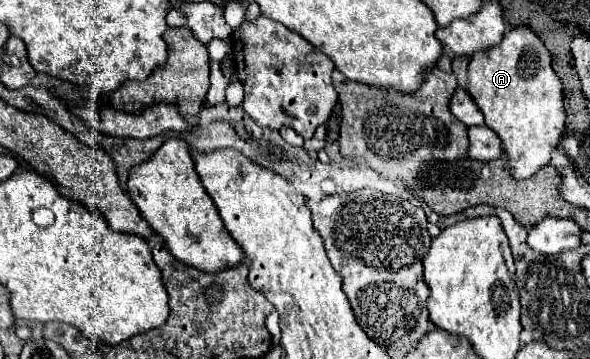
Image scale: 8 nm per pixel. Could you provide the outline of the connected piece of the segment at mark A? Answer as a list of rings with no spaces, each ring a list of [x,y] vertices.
[[[516,25],[508,29],[502,37],[502,41],[496,47],[490,47],[488,51],[478,51],[472,55],[468,65],[468,93],[484,113],[486,125],[496,131],[502,139],[502,145],[506,149],[506,155],[510,159],[510,169],[516,179],[528,179],[538,169],[550,163],[550,155],[560,143],[564,135],[564,91],[562,83],[552,69],[552,57],[542,39],[528,27],[528,25]]]

